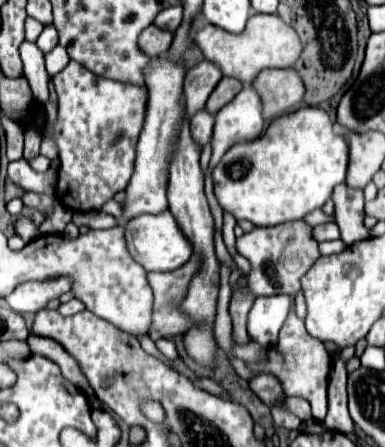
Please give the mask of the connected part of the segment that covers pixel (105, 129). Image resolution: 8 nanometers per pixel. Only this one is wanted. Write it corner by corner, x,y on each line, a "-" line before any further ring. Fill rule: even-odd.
75,60
53,76
58,97
55,140
61,168
56,198
73,212
101,210
117,192
127,188
135,164
135,142
147,112
147,90
109,78
99,78

